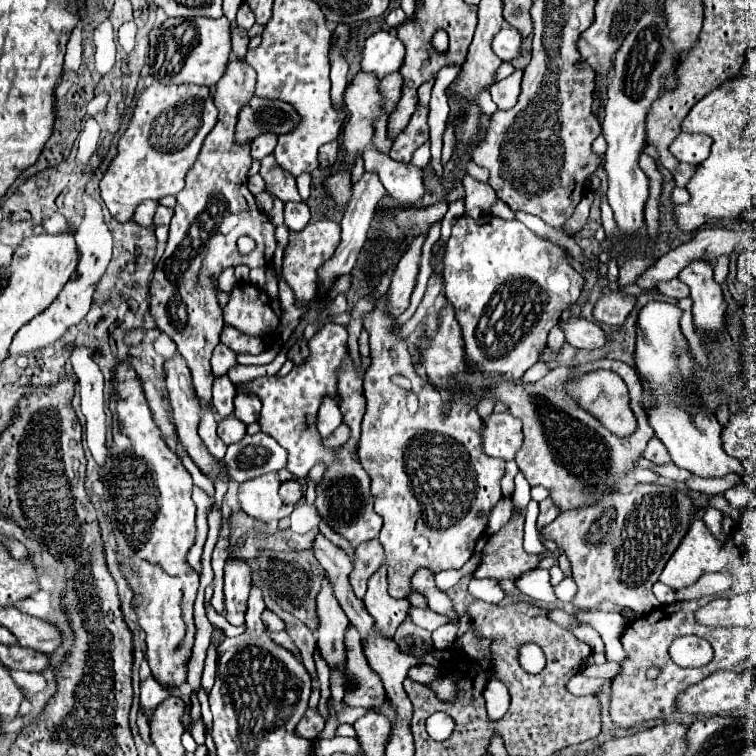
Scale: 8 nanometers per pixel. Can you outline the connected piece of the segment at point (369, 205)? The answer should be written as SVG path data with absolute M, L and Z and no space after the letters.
M364 172L362 180L354 184L352 202L348 204L348 208L344 212L344 218L340 222L340 226L342 226L342 242L340 242L336 254L332 256L332 260L328 260L328 264L324 264L324 268L320 268L320 290L328 290L336 278L352 272L352 268L356 266L356 262L360 258L360 252L362 252L362 248L364 248L364 244L368 240L368 230L370 230L370 222L372 222L376 204L384 196L386 196L386 192L384 192L384 186L378 180L376 172Z

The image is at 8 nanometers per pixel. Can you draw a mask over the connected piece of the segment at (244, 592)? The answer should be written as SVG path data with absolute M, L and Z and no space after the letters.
M228 558L224 566L224 602L226 602L226 620L234 626L244 624L244 614L248 608L250 596L250 568L244 562Z

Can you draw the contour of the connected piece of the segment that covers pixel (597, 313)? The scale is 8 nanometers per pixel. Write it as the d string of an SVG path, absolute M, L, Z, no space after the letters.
M612 292L602 296L596 306L594 306L594 318L602 320L610 326L622 324L624 318L630 314L630 310L634 308L634 298L632 296L624 296L620 292Z

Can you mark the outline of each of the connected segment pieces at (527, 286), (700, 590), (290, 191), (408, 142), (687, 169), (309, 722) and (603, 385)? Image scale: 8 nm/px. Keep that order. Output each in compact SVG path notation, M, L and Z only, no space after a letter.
M484 214L478 220L470 216L460 216L456 220L446 244L444 280L444 292L456 308L464 350L470 356L470 362L478 364L480 370L490 376L504 374L512 378L522 378L524 372L540 360L550 328L558 322L562 312L578 300L584 286L584 276L570 266L566 248L540 238L518 220L500 220L492 218L492 214Z
M718 572L718 574L704 574L696 584L678 590L676 592L676 600L690 600L694 596L710 596L714 592L724 592L730 588L730 578L726 572Z
M268 154L266 158L262 158L262 168L260 168L260 176L266 182L266 188L280 198L282 202L300 202L300 194L296 188L296 176L292 176L290 172L286 172L284 168L280 168L276 164L276 158L272 158L274 154Z
M418 104L418 108L416 108L416 112L414 112L410 124L408 124L408 128L394 140L394 146L392 146L392 150L390 150L390 156L392 156L394 160L410 162L414 150L416 150L418 146L422 146L422 144L430 138L426 120L428 120L428 110Z
M678 164L676 172L674 172L674 180L676 180L676 186L686 186L690 182L690 178L694 176L694 166L692 164Z
M308 708L304 718L298 722L300 736L308 736L308 740L316 740L318 732L324 728L324 718L318 708Z
M592 370L580 376L574 376L564 382L564 388L572 400L576 400L586 412L590 412L604 428L608 428L616 436L630 436L636 432L636 416L630 408L630 396L624 380L616 376L612 370Z

